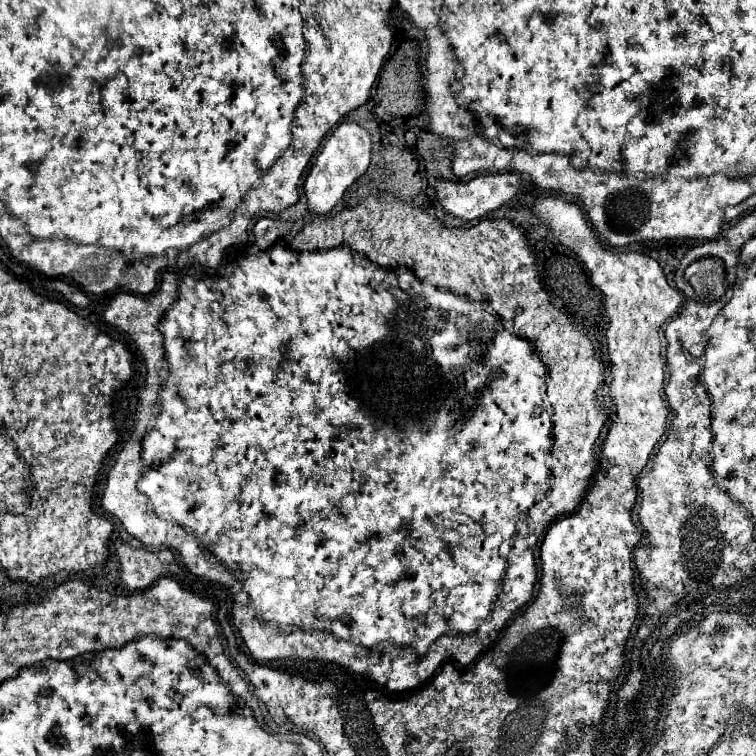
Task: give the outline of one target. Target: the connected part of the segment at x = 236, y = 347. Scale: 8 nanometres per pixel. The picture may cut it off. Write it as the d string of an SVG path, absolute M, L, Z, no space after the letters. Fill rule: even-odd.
M382 193L380 197L362 199L358 205L348 207L348 209L342 209L340 213L336 213L336 215L332 215L332 217L320 215L320 217L314 217L314 219L310 219L310 221L306 221L306 219L298 219L298 221L278 221L278 219L270 219L270 217L258 219L256 225L254 225L254 245L256 245L258 249L266 249L266 251L260 251L260 253L256 253L256 255L238 259L238 267L236 267L238 277L234 277L234 275L232 275L232 277L206 277L200 279L200 281L196 281L194 287L186 287L182 281L182 276L178 273L166 271L163 274L164 278L161 279L162 283L160 287L157 291L154 291L154 293L150 293L150 295L118 293L118 295L112 299L112 303L106 307L106 311L104 311L104 321L110 323L110 325L114 325L114 327L118 327L118 329L122 329L122 331L126 331L126 333L134 339L138 351L142 353L144 363L146 363L146 385L139 391L138 409L136 409L134 429L132 429L132 433L130 433L130 439L124 444L122 453L118 455L116 465L114 465L114 467L110 469L110 473L108 473L106 487L104 487L104 495L102 495L102 507L104 507L110 515L118 517L118 519L122 521L122 525L126 527L126 531L128 531L132 537L136 537L140 543L144 543L144 545L148 545L148 547L168 547L168 549L178 551L180 557L182 557L182 563L184 563L194 575L204 577L204 579L208 579L208 581L216 581L216 583L228 587L228 589L232 591L232 597L234 597L234 609L232 609L232 613L234 613L234 623L236 623L236 627L238 627L238 631L240 635L242 635L242 639L244 639L244 643L246 643L250 655L254 657L254 661L258 661L258 663L264 663L264 661L286 661L286 663L296 665L296 667L300 667L300 669L308 669L308 663L312 663L312 661L316 661L316 663L320 663L320 665L334 663L334 665L340 665L340 667L344 667L344 669L350 669L350 671L356 673L356 675L364 675L364 677L372 679L374 683L386 687L390 693L402 693L402 691L416 689L416 687L424 685L426 681L430 681L430 679L438 673L438 669L440 669L444 663L454 663L456 667L468 667L470 663L474 663L474 659L480 655L480 651L484 651L486 647L490 647L490 645L498 639L500 631L508 625L508 621L514 617L514 613L516 613L518 609L522 609L526 603L530 603L532 591L534 591L534 583L536 583L536 559L534 559L534 553L536 553L538 541L540 541L540 537L546 533L546 529L548 529L554 521L558 521L560 517L572 513L572 511L578 507L582 495L586 493L586 487L588 487L588 483L590 483L590 477L592 477L592 473L594 473L594 469L596 469L596 465L598 465L596 443L598 443L598 437L600 437L600 429L602 429L604 421L608 419L608 413L606 413L606 407L598 401L596 389L600 387L600 383L602 383L602 379L604 379L606 365L602 363L599 352L596 352L596 347L594 343L590 341L590 337L588 337L584 331L580 331L580 329L568 319L568 315L566 315L562 309L556 309L556 307L552 305L550 293L542 287L542 283L538 283L538 281L534 279L534 281L528 281L528 289L508 289L508 233L510 233L510 231L518 231L518 229L516 229L516 225L514 225L512 221L508 221L508 219L484 219L484 221L480 221L478 225L474 225L474 227L470 227L470 229L464 229L464 227L446 227L444 223L436 221L432 215L428 215L428 213L424 213L424 211L420 211L420 209L414 209L412 205L408 205L408 203L400 201L400 199L396 199L392 193ZM384 267L408 267L408 269L414 269L416 275L414 275L412 271L408 271L408 269L400 271L400 269L384 269ZM502 319L514 321L514 329L516 329L516 333L518 333L520 337L514 335L514 333L510 333L510 331L504 327L504 321L502 321ZM388 645L396 645L396 647L400 647L400 649L402 649L402 647L410 647L410 649L414 649L418 655L424 655L426 651L428 651L428 653L426 653L426 655L420 659L420 663L418 663L418 655L414 655L414 653L410 653L410 651L398 651L398 653L394 655L394 659L388 657L388 653L382 655L382 653L368 651L368 649L384 649L384 647L388 647Z

